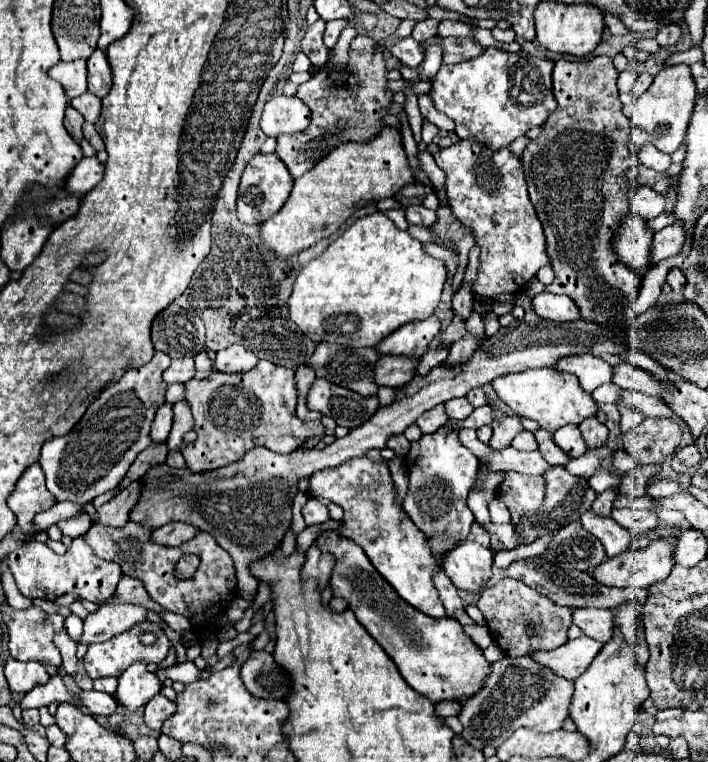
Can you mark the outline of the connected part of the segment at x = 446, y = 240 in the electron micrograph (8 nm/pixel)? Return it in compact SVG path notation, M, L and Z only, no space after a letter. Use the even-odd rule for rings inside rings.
M440 206L436 210L436 216L438 216L438 220L430 228L430 232L438 238L436 242L440 246L446 246L446 248L454 250L456 256L458 256L458 268L456 268L452 283L452 289L456 291L460 287L460 282L462 282L464 272L466 272L466 266L468 266L468 252L474 246L474 236L466 226L462 226L452 216L452 210L448 206Z

